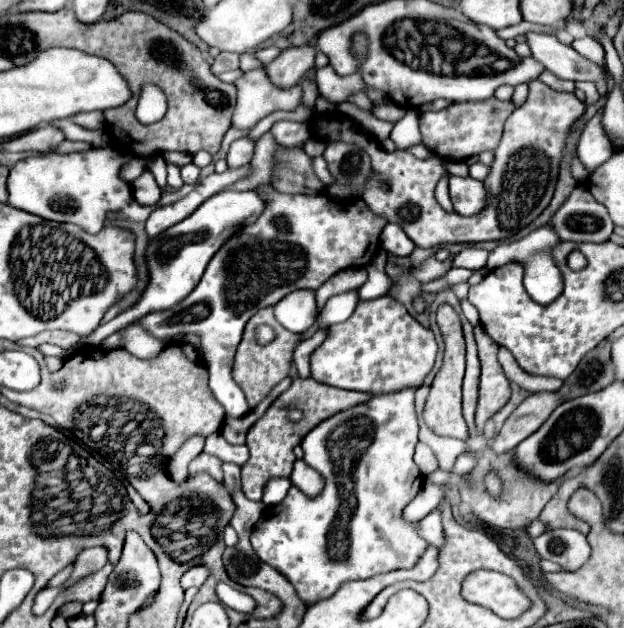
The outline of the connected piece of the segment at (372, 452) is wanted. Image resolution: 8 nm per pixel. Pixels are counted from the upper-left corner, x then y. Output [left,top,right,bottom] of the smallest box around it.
[250,388,428,604]

